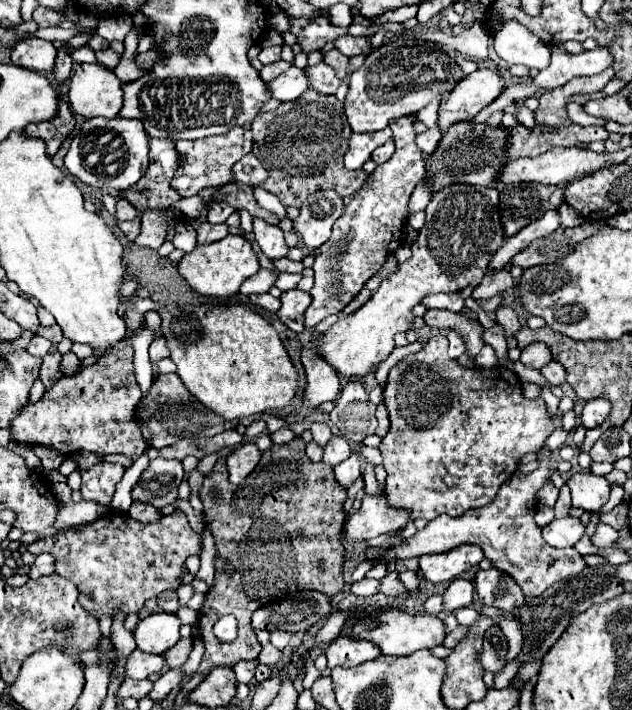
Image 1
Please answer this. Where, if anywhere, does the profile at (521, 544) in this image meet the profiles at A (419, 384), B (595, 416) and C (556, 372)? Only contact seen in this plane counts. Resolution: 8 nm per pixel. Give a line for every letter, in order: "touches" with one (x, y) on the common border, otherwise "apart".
A: touches (472, 508)
B: apart
C: apart

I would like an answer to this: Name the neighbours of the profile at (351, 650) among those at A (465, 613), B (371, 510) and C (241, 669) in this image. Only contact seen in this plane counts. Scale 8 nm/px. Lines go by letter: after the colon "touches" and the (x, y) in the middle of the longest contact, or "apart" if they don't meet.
A: apart
B: apart
C: apart

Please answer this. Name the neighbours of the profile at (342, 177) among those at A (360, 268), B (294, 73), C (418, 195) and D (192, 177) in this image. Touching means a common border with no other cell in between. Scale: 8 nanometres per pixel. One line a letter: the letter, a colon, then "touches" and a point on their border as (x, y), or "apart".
A: touches (357, 189)
B: touches (296, 98)
C: apart
D: touches (251, 140)

